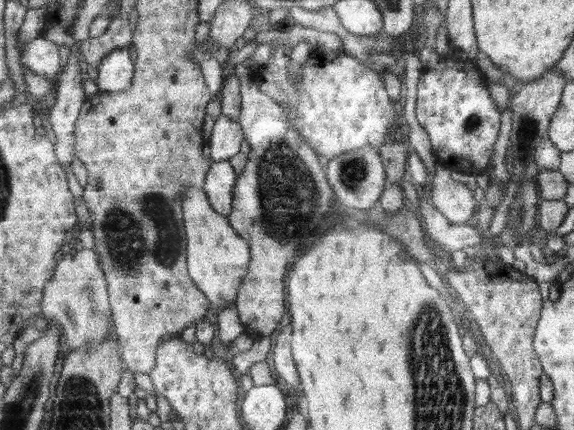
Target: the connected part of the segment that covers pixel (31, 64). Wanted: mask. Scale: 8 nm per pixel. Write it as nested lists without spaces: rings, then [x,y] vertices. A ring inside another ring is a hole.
[[[17,32],[17,48],[20,49],[20,64],[25,68],[30,68],[35,74],[53,79],[55,74],[62,72],[61,54],[59,54],[59,44],[47,40],[44,36],[30,40],[28,43],[19,42],[19,32]]]

